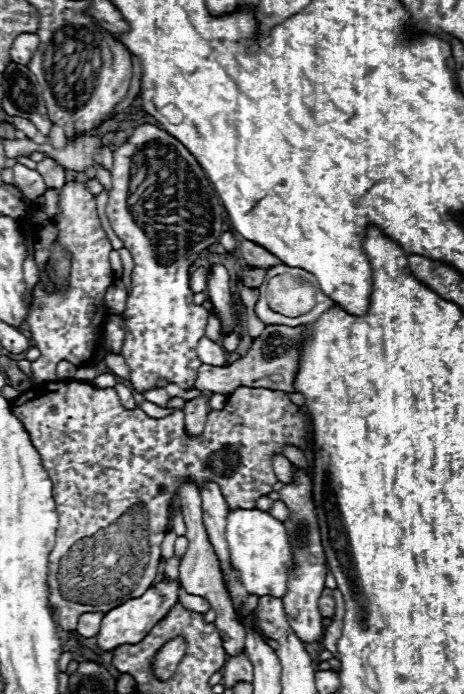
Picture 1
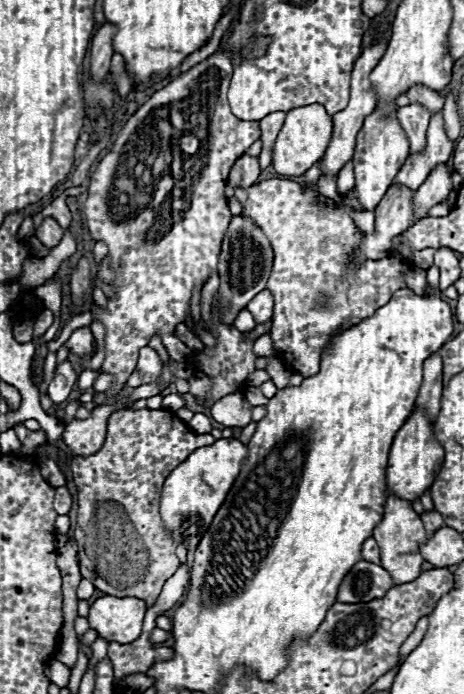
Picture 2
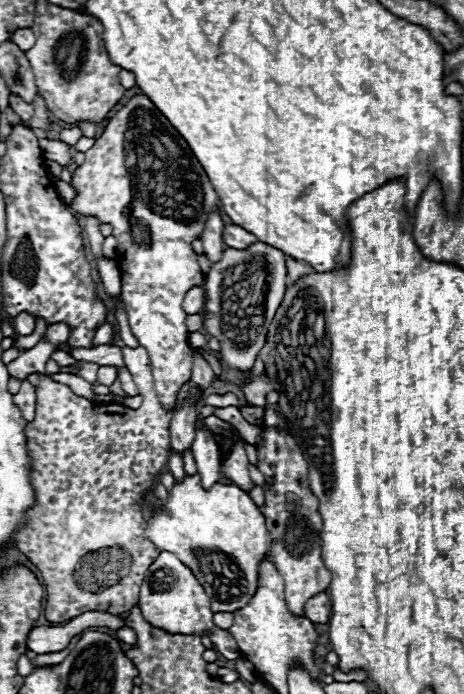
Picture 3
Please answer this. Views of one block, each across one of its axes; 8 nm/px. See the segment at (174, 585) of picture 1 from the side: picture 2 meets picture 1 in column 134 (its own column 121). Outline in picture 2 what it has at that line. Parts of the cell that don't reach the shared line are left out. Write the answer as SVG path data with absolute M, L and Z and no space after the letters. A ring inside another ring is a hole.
M102 596L90 606L90 626L108 642L128 644L140 636L148 606L140 598Z

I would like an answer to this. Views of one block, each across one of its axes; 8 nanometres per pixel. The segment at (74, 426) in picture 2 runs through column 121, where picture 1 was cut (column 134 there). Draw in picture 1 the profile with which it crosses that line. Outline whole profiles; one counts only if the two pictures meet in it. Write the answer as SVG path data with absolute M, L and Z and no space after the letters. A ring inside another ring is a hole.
M118 383L115 386L115 390L117 391L120 403L124 408L128 410L133 410L136 408L136 402L134 400L133 394L126 386Z

